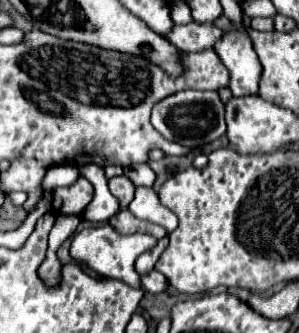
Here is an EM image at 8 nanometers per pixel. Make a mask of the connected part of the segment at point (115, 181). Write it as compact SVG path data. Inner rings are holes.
M119 175L119 177L111 177L109 179L109 191L117 197L123 199L121 195L127 195L131 199L131 195L135 195L135 185L127 175Z

